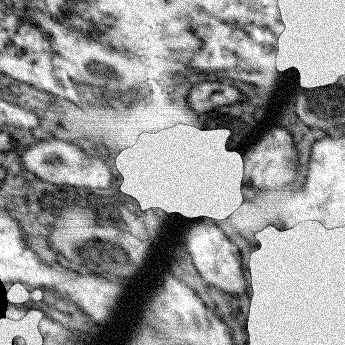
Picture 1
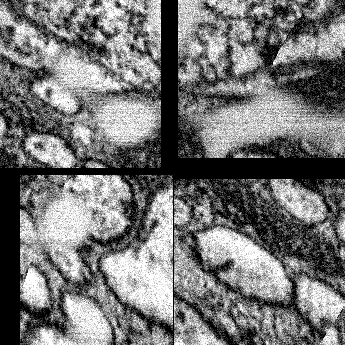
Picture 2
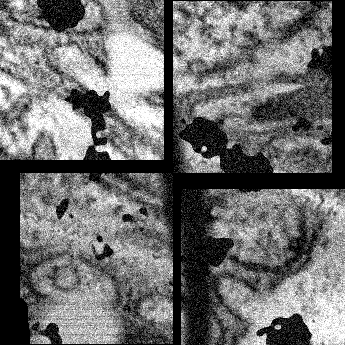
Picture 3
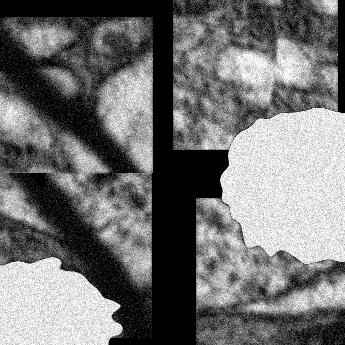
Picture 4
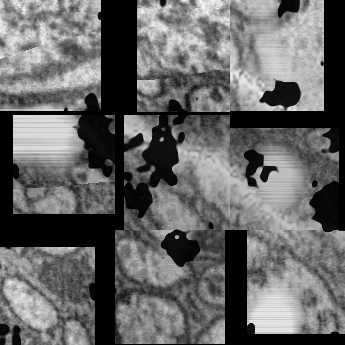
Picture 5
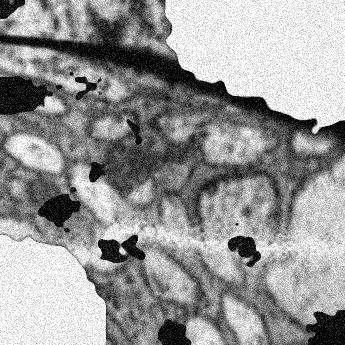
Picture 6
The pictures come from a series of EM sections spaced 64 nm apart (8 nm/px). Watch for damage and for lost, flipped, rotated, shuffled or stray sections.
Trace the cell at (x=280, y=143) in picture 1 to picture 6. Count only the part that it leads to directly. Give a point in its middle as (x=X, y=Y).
(x=240, y=216)

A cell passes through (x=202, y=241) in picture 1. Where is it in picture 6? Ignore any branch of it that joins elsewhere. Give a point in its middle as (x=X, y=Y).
(x=171, y=282)

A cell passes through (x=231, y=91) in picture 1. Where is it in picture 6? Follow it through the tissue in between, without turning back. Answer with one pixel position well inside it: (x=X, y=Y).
(x=104, y=128)

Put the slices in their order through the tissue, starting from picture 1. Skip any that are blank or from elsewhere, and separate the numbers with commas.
1, 3, 5, 2, 4, 6

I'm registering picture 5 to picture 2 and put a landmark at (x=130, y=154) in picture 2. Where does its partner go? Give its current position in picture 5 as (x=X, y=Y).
(x=43, y=272)

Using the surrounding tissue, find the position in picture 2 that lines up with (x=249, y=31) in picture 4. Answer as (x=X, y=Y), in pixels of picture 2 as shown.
(x=214, y=208)

